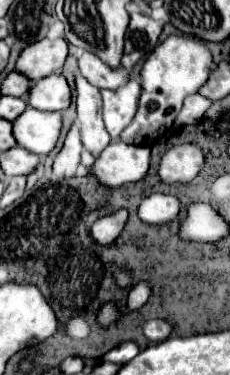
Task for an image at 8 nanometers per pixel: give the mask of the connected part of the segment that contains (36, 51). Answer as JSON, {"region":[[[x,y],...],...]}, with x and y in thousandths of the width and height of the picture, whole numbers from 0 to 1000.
{"region":[[[191,101],[174,112],[148,112],[87,144],[70,187],[113,197],[139,219],[157,219],[174,208],[200,208],[209,197],[261,192],[287,155],[296,155],[296,112],[278,101],[252,107]]]}

